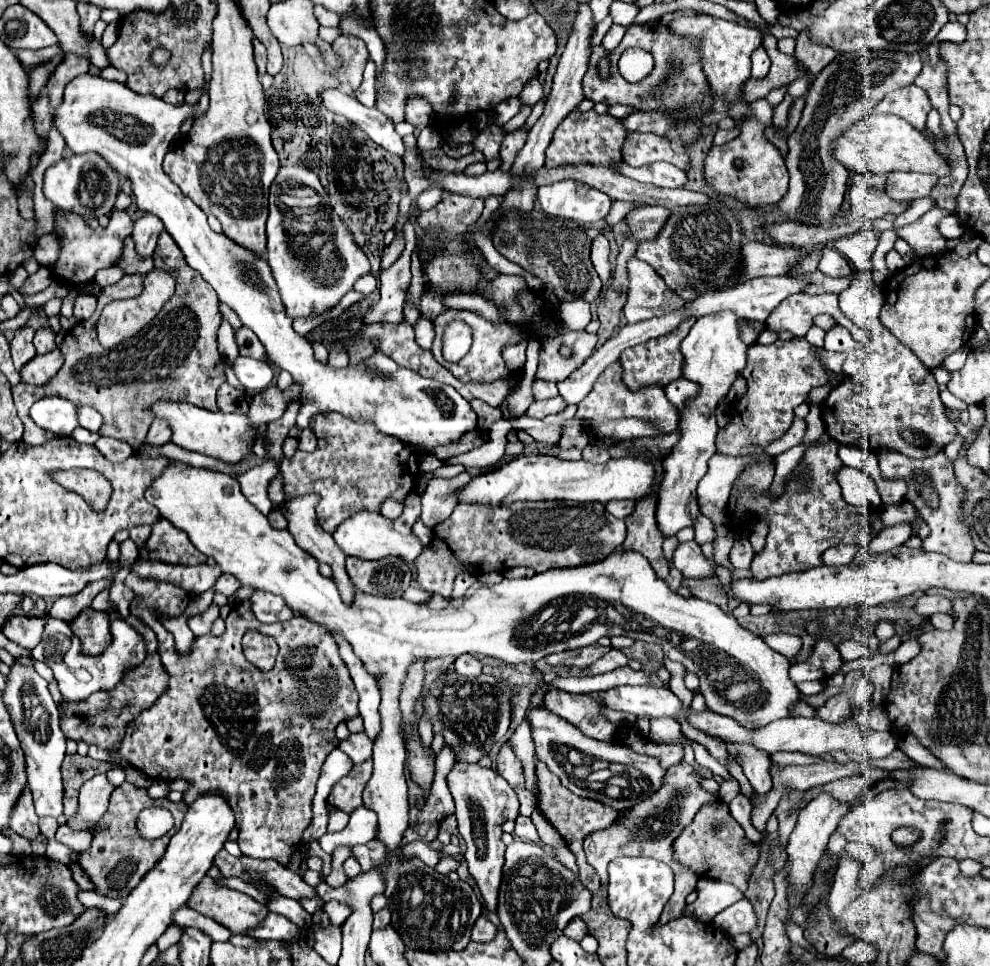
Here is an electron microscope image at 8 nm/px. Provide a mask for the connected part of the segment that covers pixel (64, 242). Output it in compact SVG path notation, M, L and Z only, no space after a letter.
M56 210L54 222L56 222L56 226L54 226L52 234L60 242L60 256L50 266L50 272L56 280L60 280L64 284L74 284L74 286L90 284L98 270L118 264L122 248L124 248L124 240L132 234L132 226L134 226L132 218L124 210L114 210L110 214L110 222L106 228L102 228L102 226L90 228L82 216L74 214L74 212L64 212L64 210Z

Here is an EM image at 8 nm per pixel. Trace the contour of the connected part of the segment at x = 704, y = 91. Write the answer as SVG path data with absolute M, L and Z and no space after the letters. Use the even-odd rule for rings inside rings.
M660 18L658 22L632 24L626 30L620 46L614 52L610 52L608 78L600 78L598 70L588 68L588 72L582 80L582 88L584 88L586 98L592 102L604 102L608 106L624 104L624 106L632 106L634 110L640 110L640 112L676 114L676 126L672 126L672 130L668 130L668 134L664 134L664 138L670 142L678 142L684 148L688 148L690 144L694 144L698 140L700 128L704 126L704 118L710 114L712 102L714 102L714 96L708 86L708 78L704 78L704 70L700 66L700 54L698 54L696 42L684 42L684 38L676 38L676 34L672 34L672 30L664 30L664 18ZM632 46L640 46L642 50L648 50L654 56L654 70L636 84L626 82L620 76L618 66L616 66L620 50L626 50Z

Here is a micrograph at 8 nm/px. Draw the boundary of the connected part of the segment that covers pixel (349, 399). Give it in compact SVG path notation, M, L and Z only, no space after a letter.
M82 74L64 88L62 104L54 110L54 126L66 140L70 152L98 152L116 172L132 180L138 208L164 222L166 232L182 250L188 266L200 272L214 288L220 302L228 304L240 316L242 324L258 336L268 352L268 360L276 368L290 372L292 380L302 386L302 408L296 420L298 430L304 430L310 424L312 414L340 412L356 422L372 422L382 434L396 436L410 446L432 450L456 442L466 430L474 428L478 424L476 412L452 386L398 366L380 350L364 362L356 366L348 364L346 368L330 368L314 358L312 344L292 328L292 318L288 318L284 310L266 258L244 250L226 234L212 232L206 214L186 198L162 170L164 154L180 132L182 122L188 116L196 118L204 114L204 110L208 110L206 98L194 106L172 106L156 96L136 94L120 82Z

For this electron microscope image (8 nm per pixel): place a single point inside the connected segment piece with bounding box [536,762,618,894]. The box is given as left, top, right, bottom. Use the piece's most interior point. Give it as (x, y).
(574, 818)

